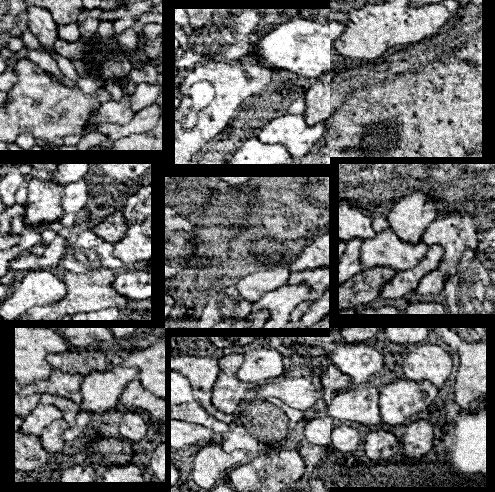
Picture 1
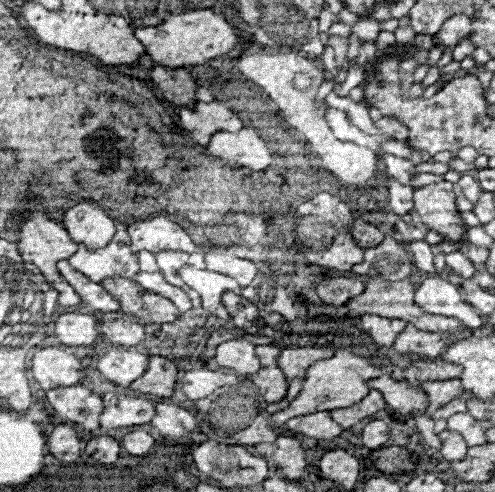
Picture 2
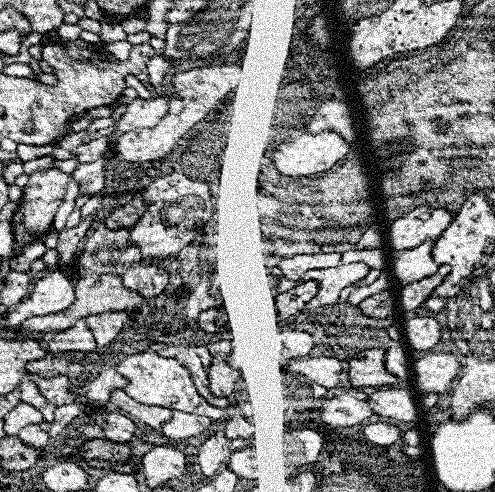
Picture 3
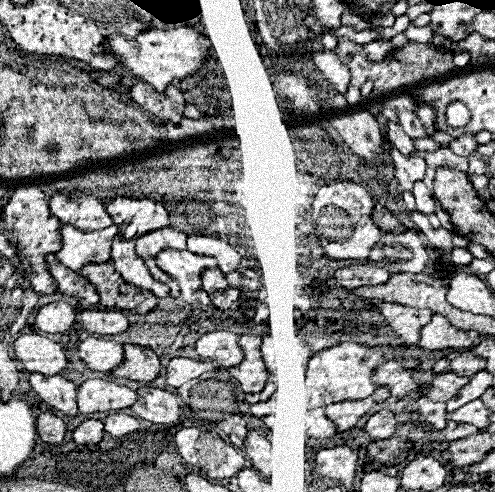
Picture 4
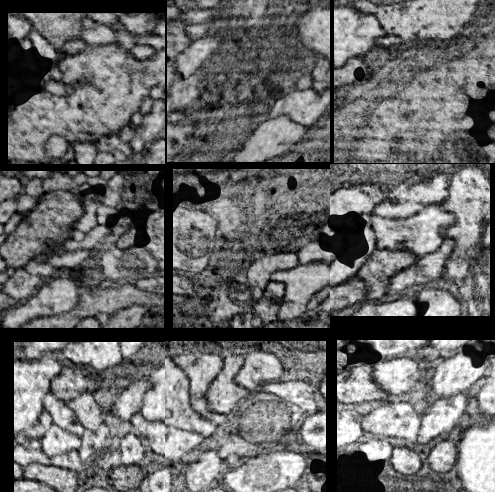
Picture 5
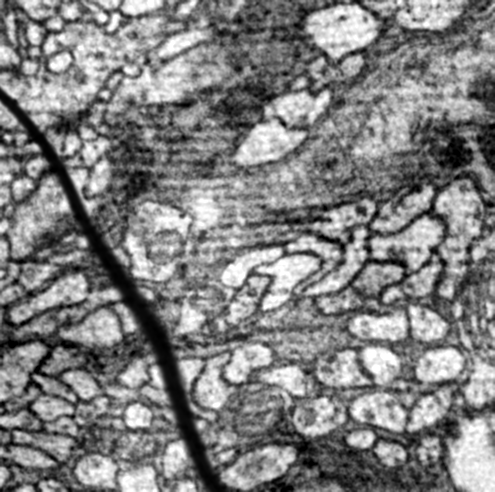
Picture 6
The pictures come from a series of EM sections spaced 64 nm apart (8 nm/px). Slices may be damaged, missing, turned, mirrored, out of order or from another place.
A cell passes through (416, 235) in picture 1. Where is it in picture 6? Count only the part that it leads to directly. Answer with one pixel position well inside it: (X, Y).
(406, 205)

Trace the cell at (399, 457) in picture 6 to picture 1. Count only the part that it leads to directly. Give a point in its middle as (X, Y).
(380, 446)

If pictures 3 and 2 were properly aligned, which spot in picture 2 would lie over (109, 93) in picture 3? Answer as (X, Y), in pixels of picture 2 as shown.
(372, 93)

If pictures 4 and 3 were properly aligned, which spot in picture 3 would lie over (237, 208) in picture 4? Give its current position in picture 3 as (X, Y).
(284, 222)

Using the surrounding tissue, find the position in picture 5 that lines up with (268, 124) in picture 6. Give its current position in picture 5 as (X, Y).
(278, 117)

